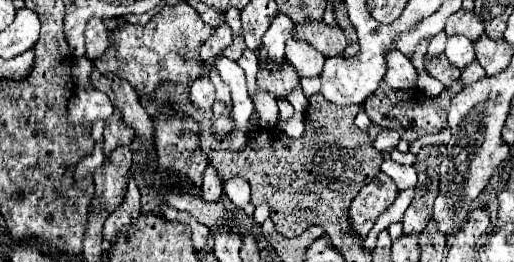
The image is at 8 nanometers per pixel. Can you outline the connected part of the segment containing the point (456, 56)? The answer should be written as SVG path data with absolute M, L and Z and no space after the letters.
M455 35L447 39L447 49L445 55L449 59L451 65L465 69L467 65L471 65L475 61L475 49L473 49L473 41L463 37L463 35Z

